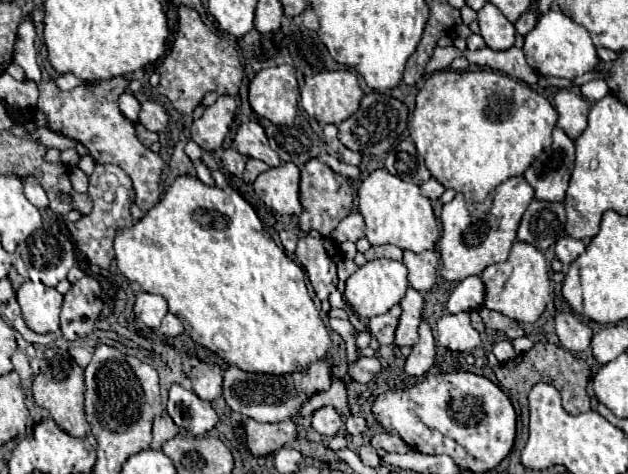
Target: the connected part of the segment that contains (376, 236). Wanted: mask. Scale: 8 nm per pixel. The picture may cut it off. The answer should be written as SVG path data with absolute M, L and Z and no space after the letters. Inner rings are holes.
M377 169L363 179L359 187L359 213L365 219L371 245L391 243L403 251L423 253L435 249L435 241L439 239L439 225L431 201L421 195L419 185L407 183L385 169Z

